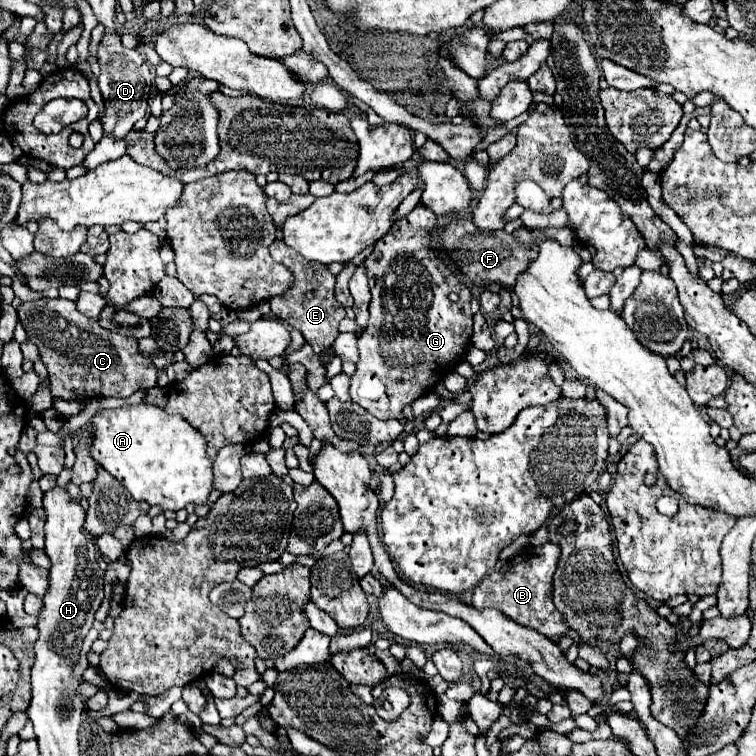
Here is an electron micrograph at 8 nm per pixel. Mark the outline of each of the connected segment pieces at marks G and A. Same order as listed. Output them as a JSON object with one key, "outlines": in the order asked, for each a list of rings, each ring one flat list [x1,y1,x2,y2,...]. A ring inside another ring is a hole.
{"outlines":[[[421,203,403,217,379,243,375,243,375,249,365,259,369,287,371,287,371,305,369,305,369,323,367,331,361,331,357,349,359,349,359,361,355,363,355,375,351,377,349,395,355,403,359,403,363,409,367,409,377,419,399,419,403,417,403,407,413,405,415,399,419,399,423,393,431,391,435,383,441,383,441,379,455,369,455,365,461,361,459,357,471,343,473,335,473,313,469,309,469,295,467,295,467,281,453,269,449,269,437,253,431,249,431,231,435,227,435,213,431,213],[455,291,459,295,459,301,449,301,449,293]],[[151,403,125,405,117,409,99,409,91,419,91,457,113,477,117,477,135,501,159,505,161,509,179,511,187,503,205,503,213,491,213,471,207,459,207,443,183,417,169,415]]]}

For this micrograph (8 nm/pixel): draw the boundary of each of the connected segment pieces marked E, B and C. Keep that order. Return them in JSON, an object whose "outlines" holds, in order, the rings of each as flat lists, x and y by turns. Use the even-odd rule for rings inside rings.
{"outlines":[[[289,255,285,259,287,269,293,273,295,283,277,297,271,297,271,311,289,321,289,325,293,325,295,329,299,329,303,333,303,337,307,339,307,343,313,347,315,353,321,353,325,349,329,349,335,341,335,337,339,335,339,321,345,317,345,309,335,301,333,295,333,287,335,287,335,275,327,269,327,265,323,263,315,263,315,261,303,261,299,255]],[[545,543,539,547,529,547,529,553,521,553,509,559,499,569,493,569,483,581,477,583,471,595,471,603,475,609,499,609,503,615,521,623,529,629,535,629,551,639,563,637,569,629,563,621,563,615,555,609,551,591,553,591,553,573,559,559,559,545]],[[39,299,31,303,23,303,17,309,19,321,23,323,27,337,39,347,39,357,45,363,49,371,49,381,51,381,51,393,55,397,71,401,75,393,79,395,103,395,103,397,129,397,137,389,151,389,157,383,157,367,139,355,137,351,137,341,127,339,123,335,115,335,113,331,107,331,99,327,97,319,87,319,81,315,75,307,73,301,69,299]]]}

